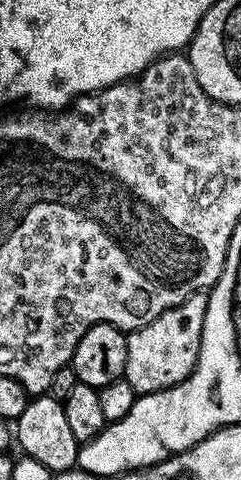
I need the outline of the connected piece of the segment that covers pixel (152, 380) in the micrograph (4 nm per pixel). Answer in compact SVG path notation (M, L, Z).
M209 293L194 294L176 308L164 311L152 324L126 334L126 372L124 380L132 384L135 395L151 394L180 384L194 371L202 343L202 329Z

